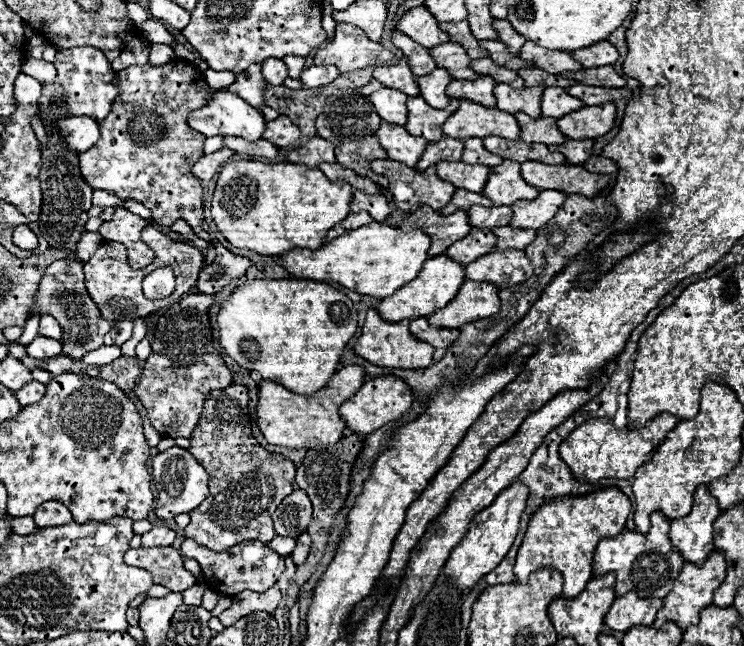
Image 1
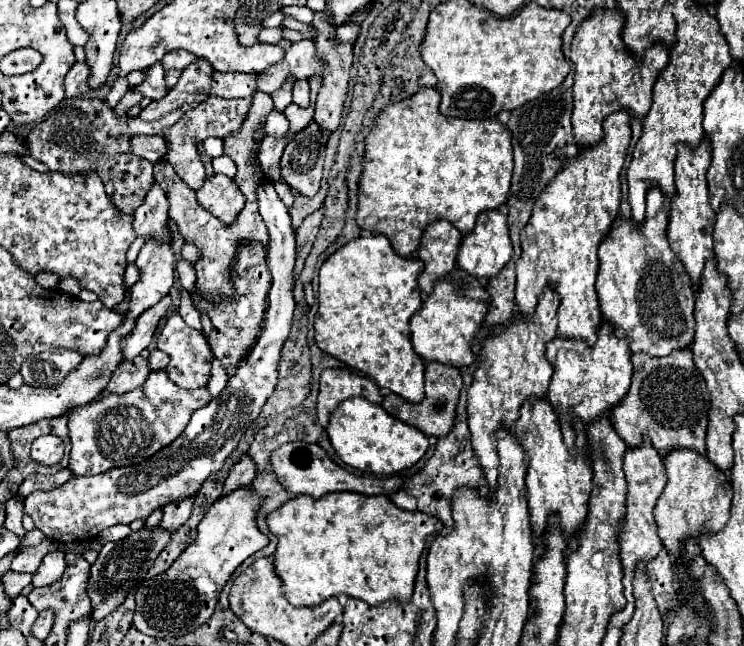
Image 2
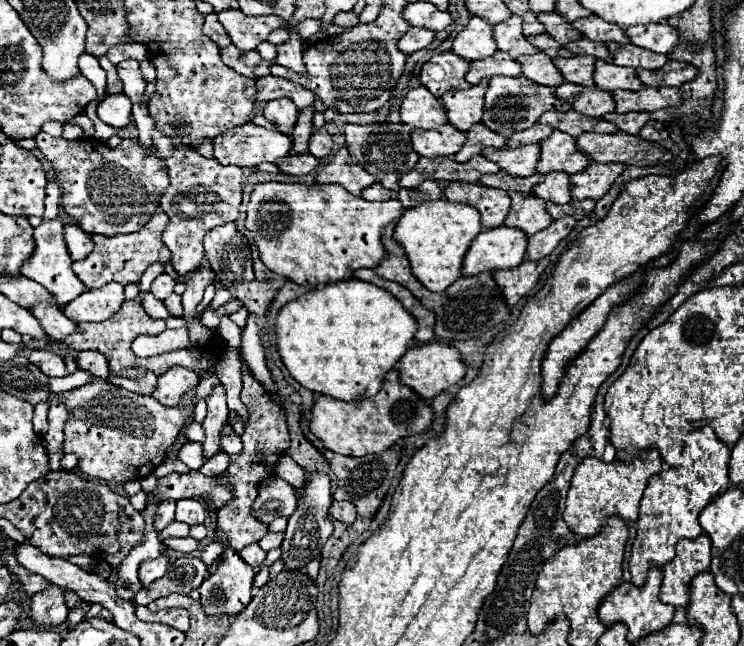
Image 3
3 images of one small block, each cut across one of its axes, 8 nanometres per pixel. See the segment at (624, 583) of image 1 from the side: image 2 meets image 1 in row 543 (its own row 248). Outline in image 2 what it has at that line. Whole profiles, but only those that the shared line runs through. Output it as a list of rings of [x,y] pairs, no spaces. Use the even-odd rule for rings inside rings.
[[[656,188],[650,190],[646,196],[646,220],[638,228],[634,222],[624,222],[616,218],[612,224],[608,240],[600,244],[598,256],[600,256],[600,270],[596,280],[598,300],[602,316],[608,324],[612,324],[614,334],[622,340],[630,340],[632,352],[644,352],[648,356],[668,356],[674,350],[690,348],[694,342],[694,290],[690,286],[690,278],[684,272],[684,266],[676,260],[668,238],[666,238],[666,224],[668,224],[668,212],[670,204],[666,202],[664,194]]]

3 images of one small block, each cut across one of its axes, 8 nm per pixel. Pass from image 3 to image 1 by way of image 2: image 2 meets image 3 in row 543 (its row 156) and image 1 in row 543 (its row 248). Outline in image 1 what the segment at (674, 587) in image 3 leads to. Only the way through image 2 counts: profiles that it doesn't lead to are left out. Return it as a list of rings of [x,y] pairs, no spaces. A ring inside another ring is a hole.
[[[700,484],[694,492],[694,504],[688,516],[672,520],[670,540],[680,550],[686,562],[704,564],[714,550],[714,522],[720,516],[716,498],[708,492],[706,484]]]

